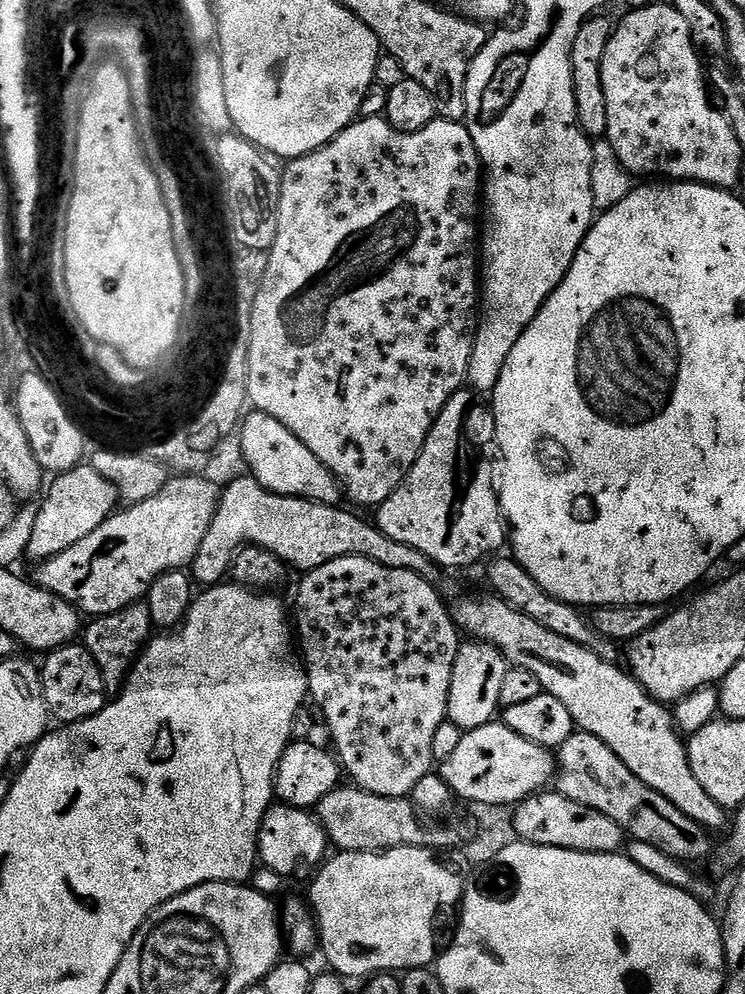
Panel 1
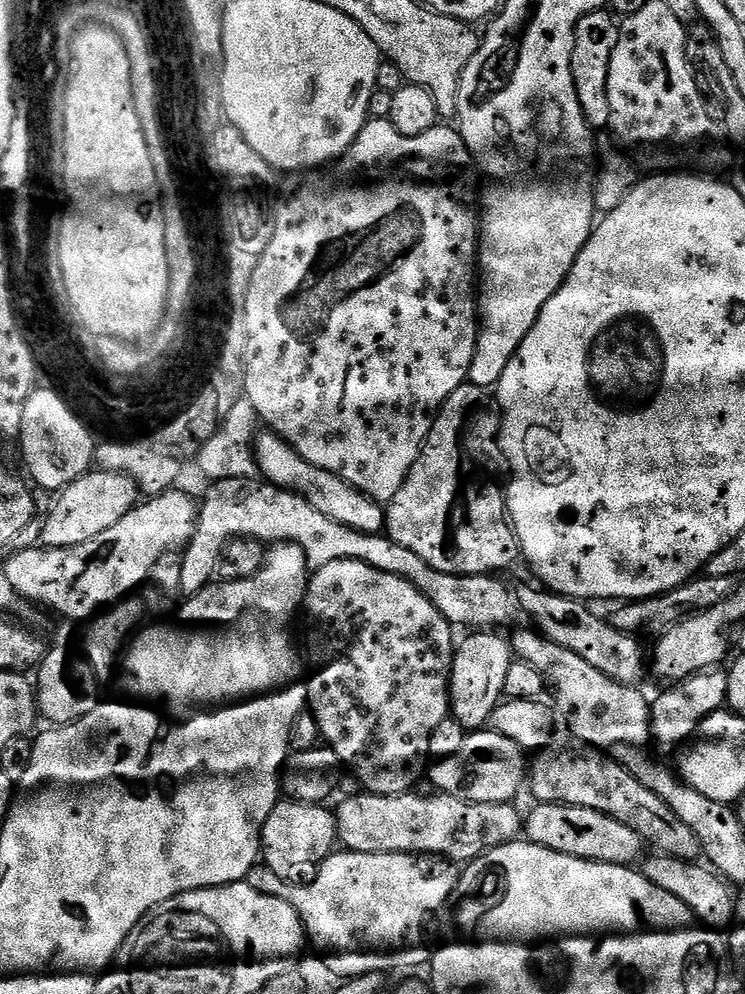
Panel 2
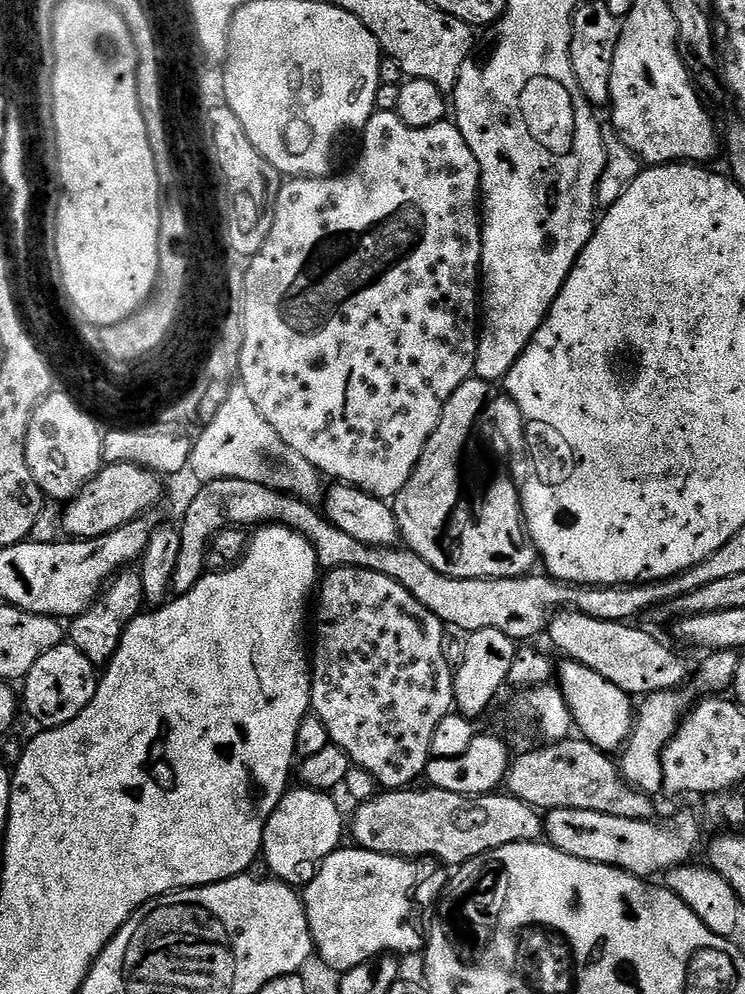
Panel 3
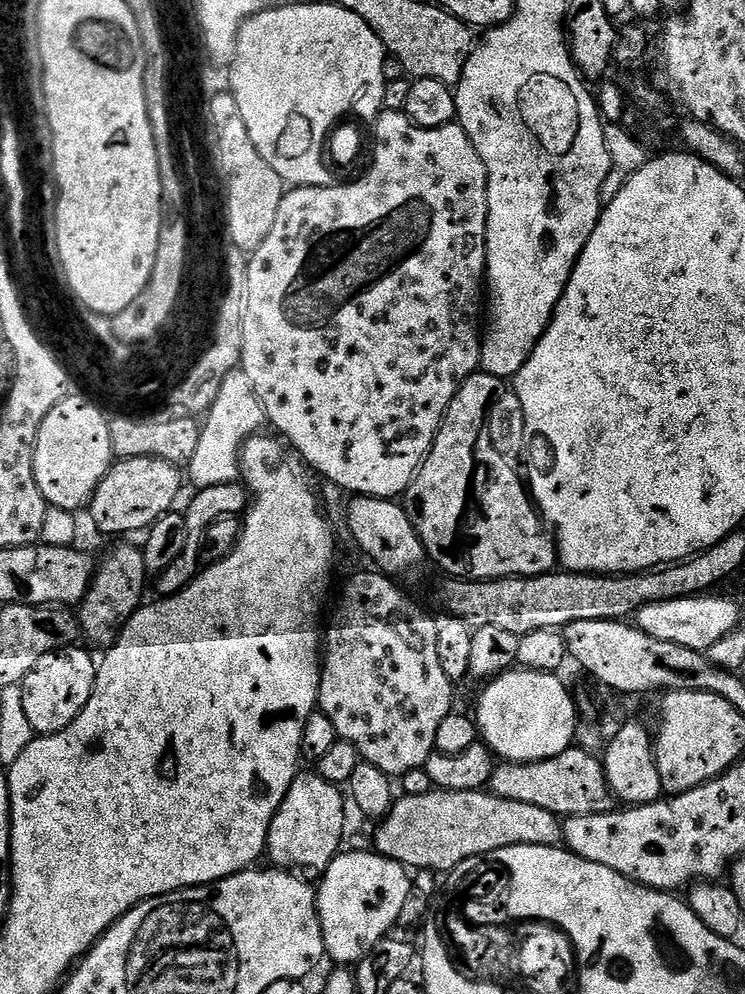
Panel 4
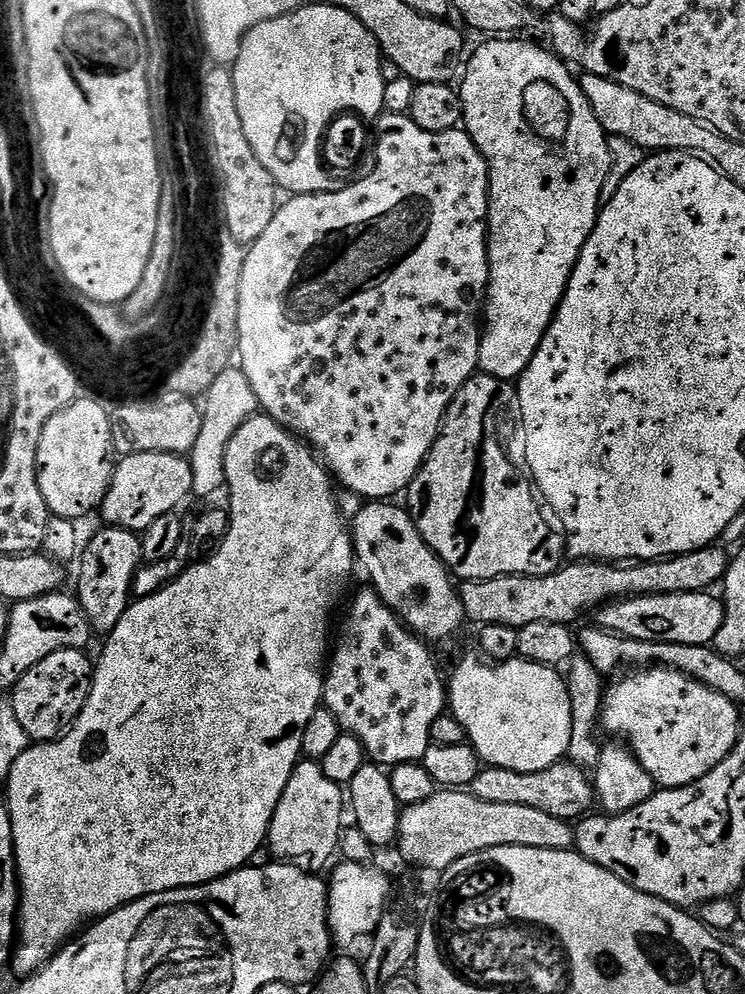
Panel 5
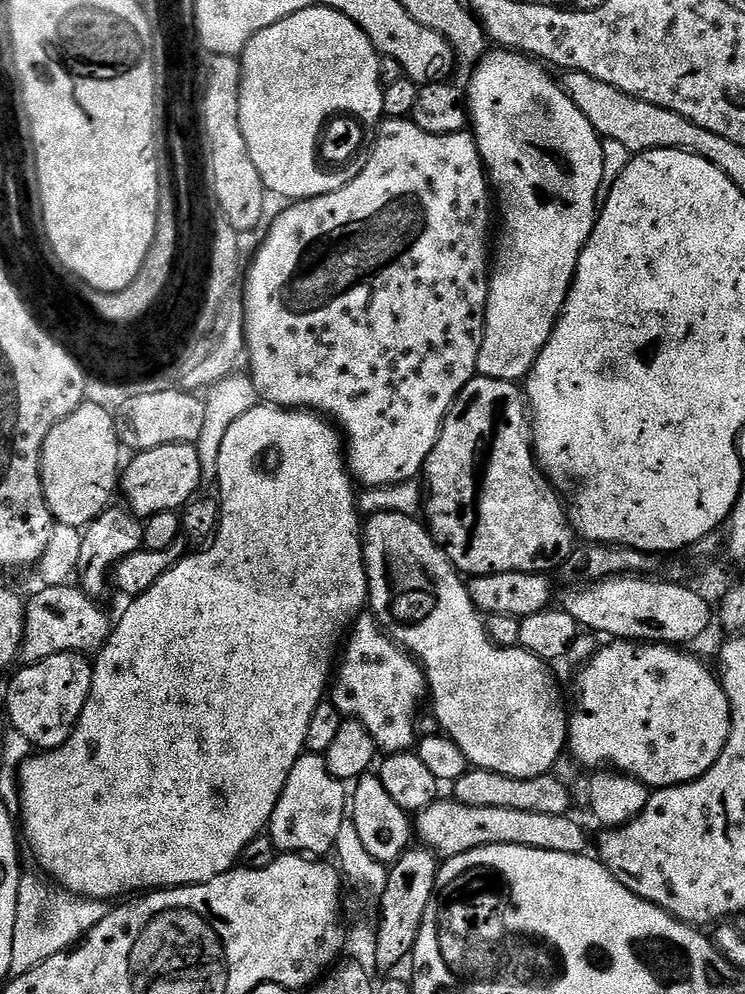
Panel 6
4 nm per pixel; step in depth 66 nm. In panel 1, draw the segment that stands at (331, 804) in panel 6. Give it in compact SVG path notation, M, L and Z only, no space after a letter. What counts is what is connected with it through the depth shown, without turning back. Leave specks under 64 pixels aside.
M276 802L264 815L264 824L260 827L258 860L270 871L280 876L296 876L299 872L308 871L311 873L325 863L324 851L327 848L330 848L328 835L311 811Z

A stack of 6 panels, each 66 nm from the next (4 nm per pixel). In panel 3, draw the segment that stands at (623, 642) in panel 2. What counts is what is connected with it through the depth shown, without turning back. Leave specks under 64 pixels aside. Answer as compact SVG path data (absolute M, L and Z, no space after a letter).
M569 608L553 612L548 622L546 636L561 652L561 657L578 662L594 674L602 674L618 690L622 690L633 698L643 698L671 688L683 688L689 683L690 668L682 657L676 656L672 648L667 648L656 636L647 632L649 629L635 628L632 622L602 622L602 618L590 618L590 614L582 614Z

